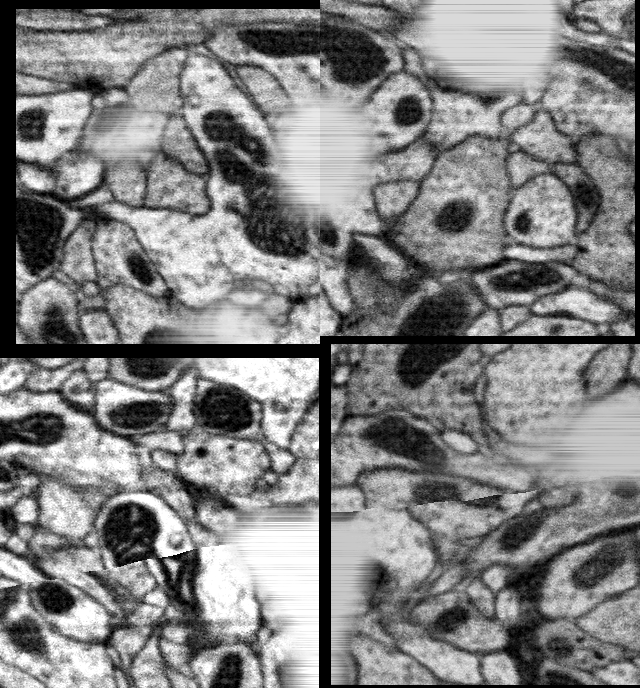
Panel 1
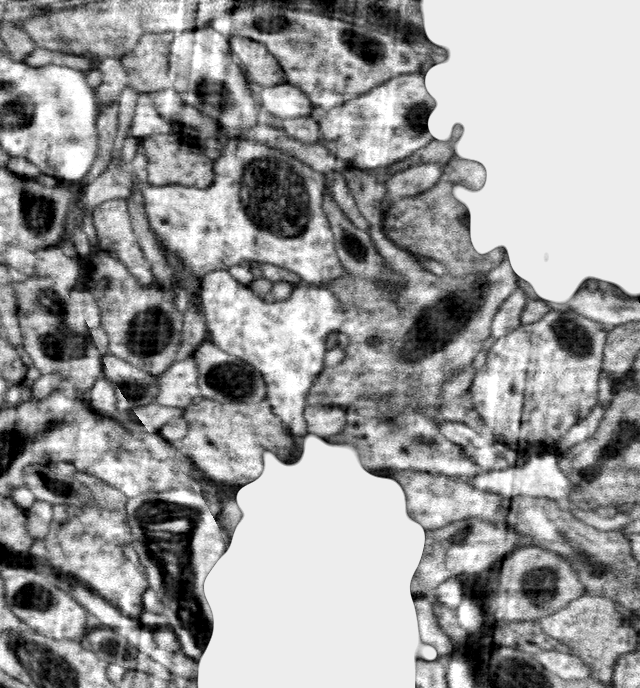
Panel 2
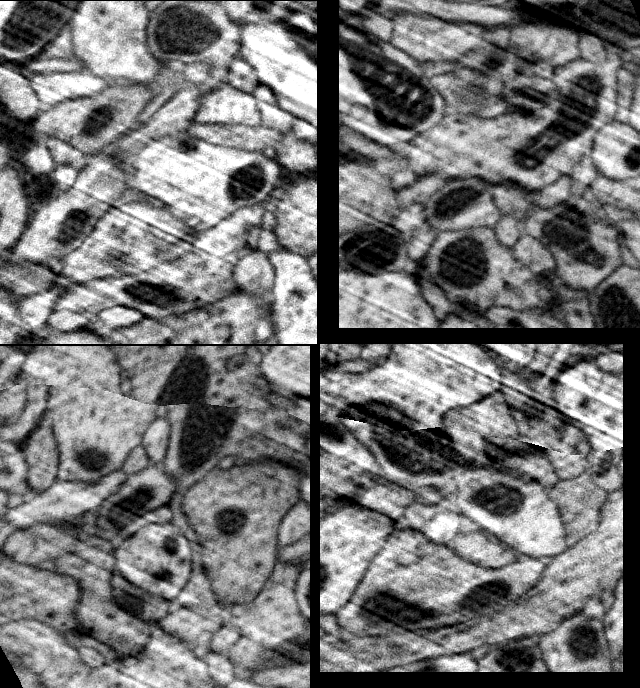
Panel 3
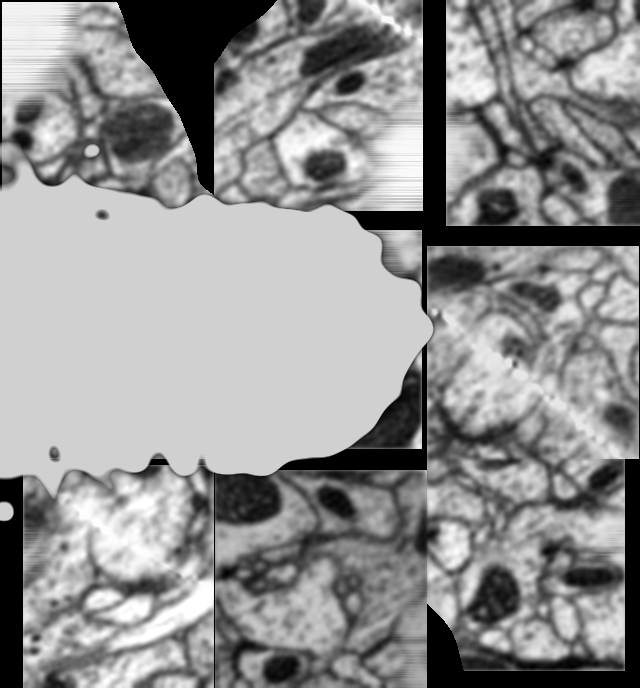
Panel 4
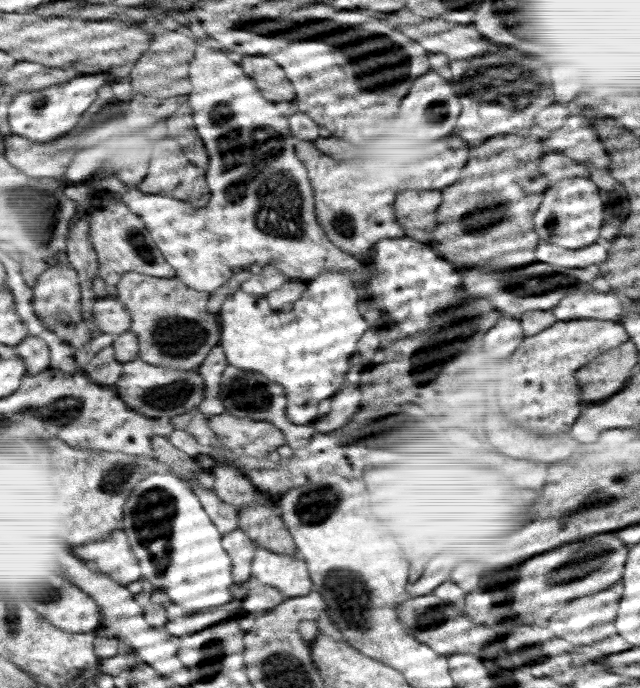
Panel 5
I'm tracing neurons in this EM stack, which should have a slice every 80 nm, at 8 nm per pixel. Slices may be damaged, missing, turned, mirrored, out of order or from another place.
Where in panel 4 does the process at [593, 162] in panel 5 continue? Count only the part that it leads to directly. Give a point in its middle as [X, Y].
[627, 302]

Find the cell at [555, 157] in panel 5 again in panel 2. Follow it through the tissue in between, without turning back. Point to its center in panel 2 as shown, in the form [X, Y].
[435, 327]

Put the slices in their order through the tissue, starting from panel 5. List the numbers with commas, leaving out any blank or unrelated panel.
5, 1, 3, 2, 4

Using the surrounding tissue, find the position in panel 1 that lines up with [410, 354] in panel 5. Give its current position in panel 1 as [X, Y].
[401, 354]

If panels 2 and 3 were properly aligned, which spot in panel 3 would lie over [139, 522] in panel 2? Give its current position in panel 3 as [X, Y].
[424, 95]

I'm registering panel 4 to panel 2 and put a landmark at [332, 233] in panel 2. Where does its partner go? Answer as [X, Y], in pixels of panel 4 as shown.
[299, 492]

